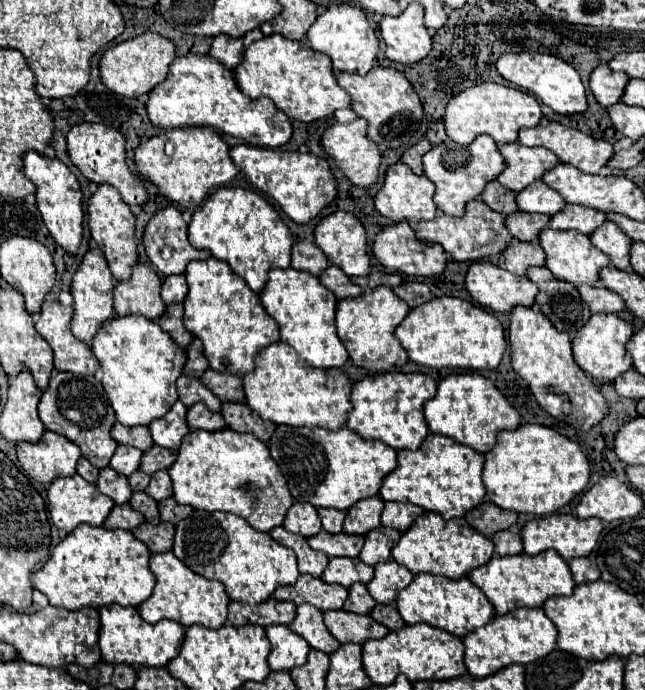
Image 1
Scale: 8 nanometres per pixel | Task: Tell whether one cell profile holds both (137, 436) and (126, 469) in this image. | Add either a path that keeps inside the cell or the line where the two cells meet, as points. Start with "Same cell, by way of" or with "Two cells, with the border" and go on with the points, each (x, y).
Two cells, with the border (118, 444), (133, 446), (137, 449), (140, 449), (142, 452)

